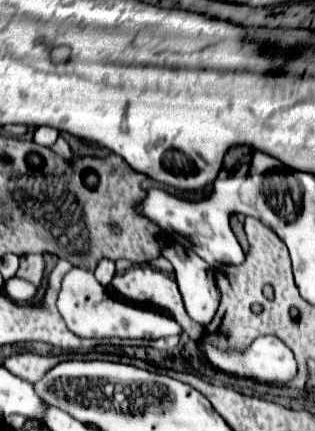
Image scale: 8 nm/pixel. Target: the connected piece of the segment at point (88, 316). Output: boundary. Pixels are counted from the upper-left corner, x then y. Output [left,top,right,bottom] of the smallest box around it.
[56,268,180,338]

